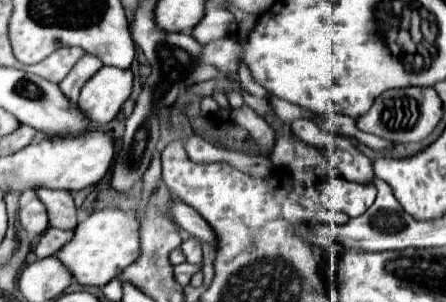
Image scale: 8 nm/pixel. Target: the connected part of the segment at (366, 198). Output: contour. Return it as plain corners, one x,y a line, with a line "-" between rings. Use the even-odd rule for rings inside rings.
333,178
321,184
321,204
325,208
345,212
347,216
361,216
375,200
375,188

